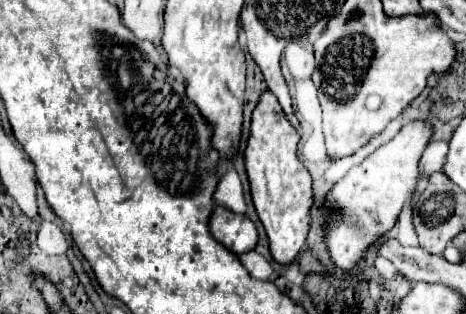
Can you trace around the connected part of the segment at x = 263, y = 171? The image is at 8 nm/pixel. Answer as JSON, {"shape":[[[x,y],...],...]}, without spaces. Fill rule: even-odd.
{"shape":[[[266,90],[252,114],[244,162],[254,206],[266,228],[272,258],[278,264],[290,264],[298,258],[306,244],[312,222],[310,220],[310,210],[314,204],[312,178],[304,164],[298,160],[298,140],[300,134],[286,120],[286,114],[282,112],[282,106],[278,104],[276,96],[270,90]]]}

